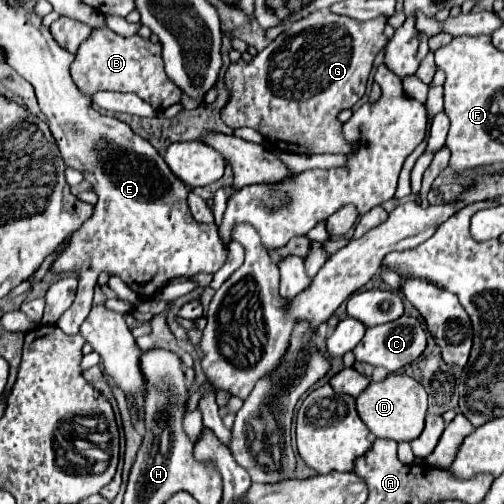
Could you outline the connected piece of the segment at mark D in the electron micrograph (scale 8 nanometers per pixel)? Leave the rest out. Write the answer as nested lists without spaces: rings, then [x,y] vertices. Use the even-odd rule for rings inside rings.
[[[390,373],[384,381],[370,383],[356,397],[356,411],[362,423],[374,437],[394,439],[394,441],[412,441],[424,429],[424,417],[428,409],[428,395],[424,387],[404,373]]]

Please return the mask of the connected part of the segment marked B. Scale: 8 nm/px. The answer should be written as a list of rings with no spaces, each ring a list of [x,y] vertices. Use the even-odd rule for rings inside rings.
[[[108,27],[94,29],[90,39],[82,43],[76,59],[70,65],[70,75],[82,95],[92,95],[96,91],[120,91],[136,93],[140,99],[150,103],[156,111],[162,111],[180,101],[180,87],[166,75],[162,61],[162,47],[144,39],[140,35],[122,37]]]

